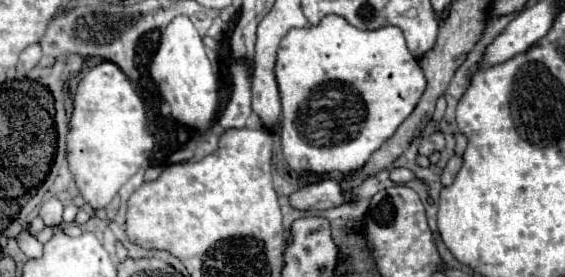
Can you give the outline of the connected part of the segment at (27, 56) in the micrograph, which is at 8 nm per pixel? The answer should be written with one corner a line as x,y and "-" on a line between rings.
30,45
30,47
22,53
20,63
18,63
18,69
20,69
20,71
28,71
28,69
32,69
32,67
38,63
38,59
40,59
40,45

